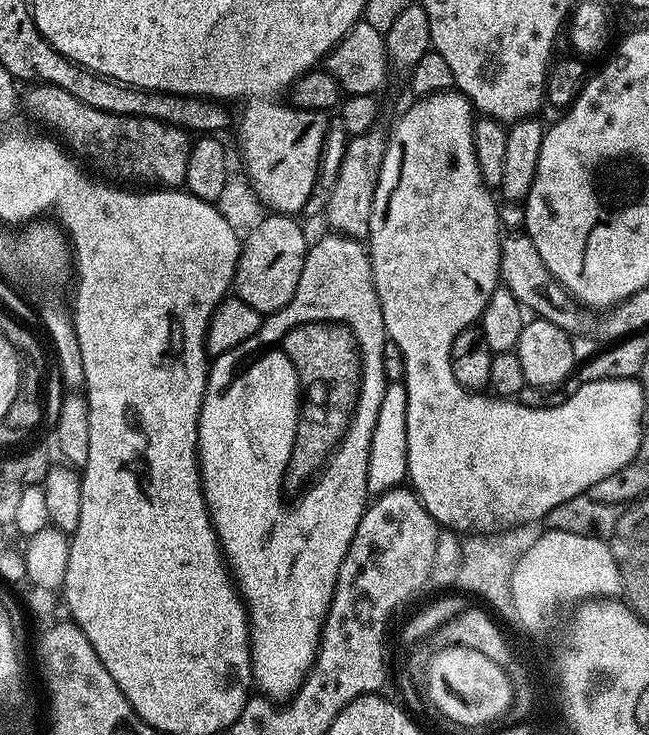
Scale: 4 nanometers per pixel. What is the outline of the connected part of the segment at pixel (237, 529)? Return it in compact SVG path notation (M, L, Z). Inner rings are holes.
M327 235L309 247L294 298L290 298L282 310L265 315L258 331L246 338L246 342L211 361L198 418L196 450L200 457L200 485L212 519L212 529L220 541L220 551L224 553L232 579L244 600L244 607L248 609L255 687L273 702L291 701L316 663L320 631L338 582L338 570L342 570L342 558L346 558L354 530L358 530L358 522L370 503L370 442L374 438L374 426L378 426L382 398L389 386L383 372L383 350L389 342L388 331L374 286L368 249L353 236ZM329 322L343 324L354 334L356 347L360 349L360 393L346 434L336 451L331 453L328 463L299 493L301 496L293 504L284 504L288 463L296 441L302 393L300 379L281 344L286 333L298 326Z

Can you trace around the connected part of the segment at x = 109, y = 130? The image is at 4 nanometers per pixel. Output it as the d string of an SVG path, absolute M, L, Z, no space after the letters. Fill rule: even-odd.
M32 84L29 89L25 96L23 93L23 107L24 104L28 107L29 114L38 123L53 128L48 130L55 133L77 157L85 161L93 160L98 167L117 172L121 176L119 179L124 182L162 188L180 188L184 184L186 162L192 144L189 133L183 132L181 128L150 118L119 116L94 110L94 106L78 102L74 94L66 94L66 90L58 86Z

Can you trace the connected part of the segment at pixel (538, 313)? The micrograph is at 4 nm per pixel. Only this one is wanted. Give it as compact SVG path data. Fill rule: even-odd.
M517 230L503 237L500 241L500 279L503 287L518 298L521 308L527 310L533 317L554 322L563 332L576 334L583 326L584 320L580 317L581 305L573 300L572 295L552 277L550 270L542 262L538 250L534 250L534 242L527 232Z

